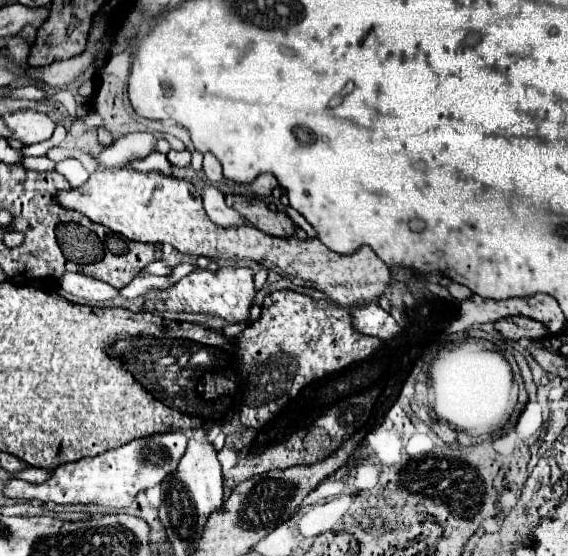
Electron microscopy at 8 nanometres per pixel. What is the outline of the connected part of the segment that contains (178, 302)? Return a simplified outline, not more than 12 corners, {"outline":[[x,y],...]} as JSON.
{"outline":[[197,267],[145,295],[147,311],[245,321],[253,269]]}

